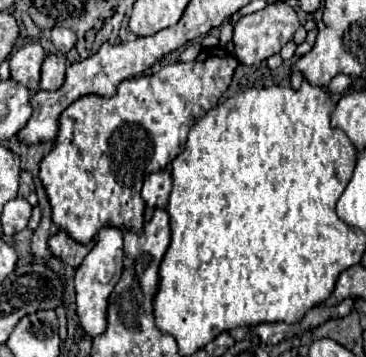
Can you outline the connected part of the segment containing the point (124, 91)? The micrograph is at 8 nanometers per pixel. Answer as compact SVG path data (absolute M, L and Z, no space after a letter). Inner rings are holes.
M205 48L201 54L185 64L175 62L163 66L155 74L135 76L119 84L119 90L111 98L103 96L81 96L75 100L59 118L59 134L55 138L55 148L43 158L39 178L45 186L47 198L53 210L53 224L65 230L79 244L89 244L101 228L119 228L123 232L141 234L143 232L143 212L145 202L141 200L141 186L151 172L165 170L167 164L183 151L189 128L193 120L201 118L209 108L217 106L221 94L229 88L237 60L225 48Z

